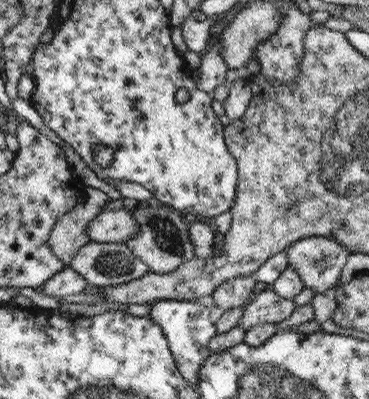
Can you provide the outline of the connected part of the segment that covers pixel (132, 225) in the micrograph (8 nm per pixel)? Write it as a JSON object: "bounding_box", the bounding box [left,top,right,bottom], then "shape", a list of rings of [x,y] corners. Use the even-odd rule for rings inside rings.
{"bounding_box":[86,206,139,243],"shape":[[[111,206],[98,213],[89,223],[86,234],[91,241],[124,243],[139,231],[133,212],[121,206]]]}

